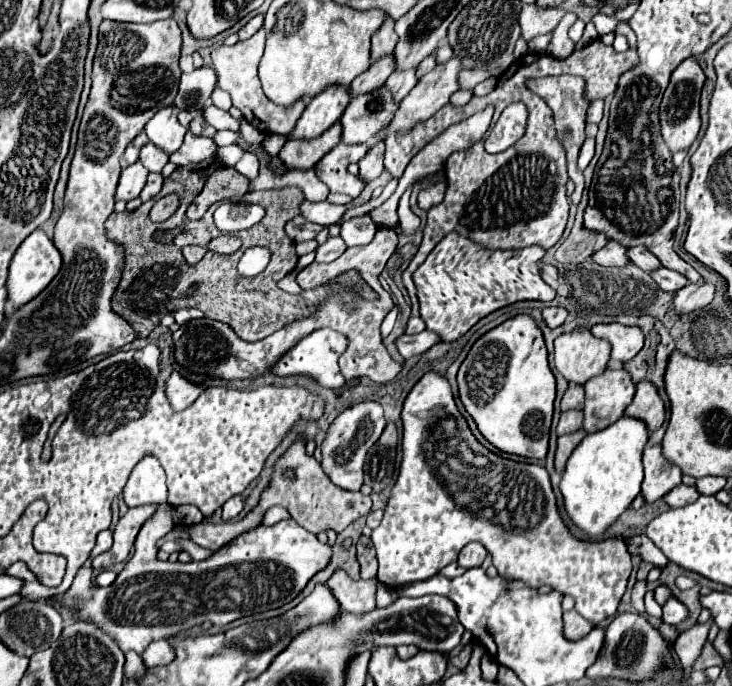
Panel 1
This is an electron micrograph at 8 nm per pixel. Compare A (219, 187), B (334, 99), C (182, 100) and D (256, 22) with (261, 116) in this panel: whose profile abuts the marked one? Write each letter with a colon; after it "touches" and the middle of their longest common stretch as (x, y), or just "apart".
A: apart
B: touches (298, 118)
C: touches (216, 74)
D: touches (252, 34)

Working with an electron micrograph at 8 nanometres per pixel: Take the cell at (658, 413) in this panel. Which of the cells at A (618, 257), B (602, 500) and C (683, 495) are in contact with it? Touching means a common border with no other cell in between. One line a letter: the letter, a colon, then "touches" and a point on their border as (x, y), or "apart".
A: apart
B: touches (640, 419)
C: apart

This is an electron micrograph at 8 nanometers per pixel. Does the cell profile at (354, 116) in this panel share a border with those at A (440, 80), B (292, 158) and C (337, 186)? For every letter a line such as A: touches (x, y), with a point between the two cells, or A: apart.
A: touches (388, 124)
B: touches (342, 129)
C: touches (355, 143)

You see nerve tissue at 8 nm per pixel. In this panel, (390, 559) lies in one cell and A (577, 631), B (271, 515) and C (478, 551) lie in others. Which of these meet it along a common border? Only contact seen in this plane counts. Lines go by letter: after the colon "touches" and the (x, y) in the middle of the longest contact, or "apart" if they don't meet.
A: touches (583, 617)
B: apart
C: touches (470, 542)

